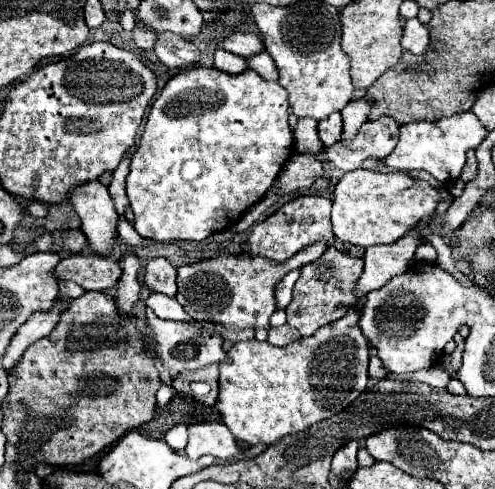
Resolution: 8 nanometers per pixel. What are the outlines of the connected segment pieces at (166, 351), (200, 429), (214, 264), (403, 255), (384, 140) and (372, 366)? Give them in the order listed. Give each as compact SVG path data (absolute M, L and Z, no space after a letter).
M147 308L147 322L151 328L151 338L155 342L153 350L161 358L163 366L173 374L173 378L177 378L177 374L183 374L187 370L197 370L197 368L209 366L209 364L221 364L227 358L227 354L221 348L221 344L223 344L221 336L217 336L211 330L203 328L201 332L195 332L191 328L191 324L187 324L187 322L161 320L155 316L155 312L151 308Z
M199 422L187 428L189 428L189 444L185 448L185 454L191 460L197 460L199 456L205 454L211 454L215 458L231 458L231 456L253 458L265 450L265 446L261 444L241 450L231 432L227 430L227 426L219 422Z
M317 242L285 262L273 262L261 256L237 254L237 256L217 256L211 260L201 260L195 264L181 266L177 270L177 302L183 310L197 322L223 324L231 332L245 328L269 328L269 318L277 310L275 286L283 276L295 268L315 262L327 250L327 242Z
M411 230L407 236L403 236L403 240L397 240L395 244L365 248L365 270L357 282L357 298L369 294L371 290L383 288L393 276L403 274L413 262L413 254L419 244L419 230Z
M381 116L377 120L367 120L359 128L359 132L357 132L357 136L353 140L339 140L337 144L333 144L333 146L325 148L323 152L319 152L317 158L321 162L333 162L343 172L349 172L349 170L361 168L361 162L367 160L367 158L385 158L385 156L389 156L391 150L397 144L397 138L399 138L399 126L397 126L397 122L393 118L389 118L389 116Z
M373 352L371 354L371 362L369 362L369 378L375 378L375 380L381 380L381 378L387 378L389 372L383 368L383 362L379 360L379 356Z

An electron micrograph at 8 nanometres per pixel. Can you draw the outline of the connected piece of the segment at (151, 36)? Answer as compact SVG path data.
M137 24L137 26L133 28L133 38L135 38L135 44L137 44L141 50L149 52L149 50L153 50L153 46L155 46L157 34L151 32L151 30L147 30L147 28L143 28L141 24Z

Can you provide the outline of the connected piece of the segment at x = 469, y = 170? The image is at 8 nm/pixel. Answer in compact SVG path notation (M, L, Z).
M470 149L466 154L466 163L463 167L460 178L465 182L470 182L477 177L478 162L476 159L475 150Z

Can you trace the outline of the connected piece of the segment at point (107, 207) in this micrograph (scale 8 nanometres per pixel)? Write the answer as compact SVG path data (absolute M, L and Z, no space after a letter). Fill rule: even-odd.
M99 180L79 184L71 190L69 202L81 218L81 230L91 242L93 252L109 254L111 242L115 242L117 230L117 212L113 200Z

